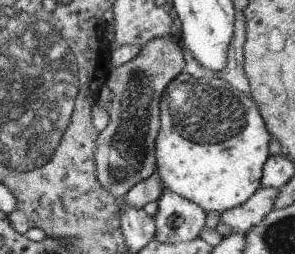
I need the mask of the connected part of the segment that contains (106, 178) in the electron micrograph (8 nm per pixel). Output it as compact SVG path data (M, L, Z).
M170 36L149 39L138 53L122 65L112 67L105 85L112 92L109 122L95 139L93 153L98 183L118 200L141 179L156 171L155 137L159 128L159 101L172 79L184 71L178 39Z

